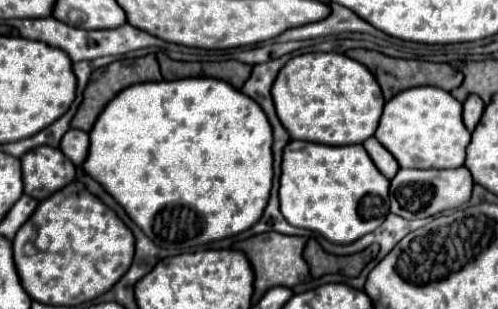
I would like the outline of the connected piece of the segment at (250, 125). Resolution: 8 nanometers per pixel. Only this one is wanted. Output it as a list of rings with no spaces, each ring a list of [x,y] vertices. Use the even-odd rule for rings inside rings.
[[[184,78],[180,80],[172,80],[172,82],[144,82],[144,84],[134,84],[126,90],[122,90],[98,116],[92,132],[90,132],[90,154],[86,158],[86,162],[82,164],[84,172],[88,176],[92,176],[96,182],[100,182],[104,186],[104,190],[108,194],[112,194],[112,198],[128,212],[128,216],[142,228],[142,232],[158,246],[162,248],[174,248],[174,250],[186,250],[192,246],[202,246],[214,240],[224,240],[228,236],[236,236],[248,228],[252,228],[270,198],[270,190],[272,190],[272,178],[274,178],[274,170],[272,170],[272,130],[270,130],[270,122],[264,114],[264,110],[246,94],[242,94],[240,90],[236,90],[234,86],[230,86],[228,82],[216,78]]]

